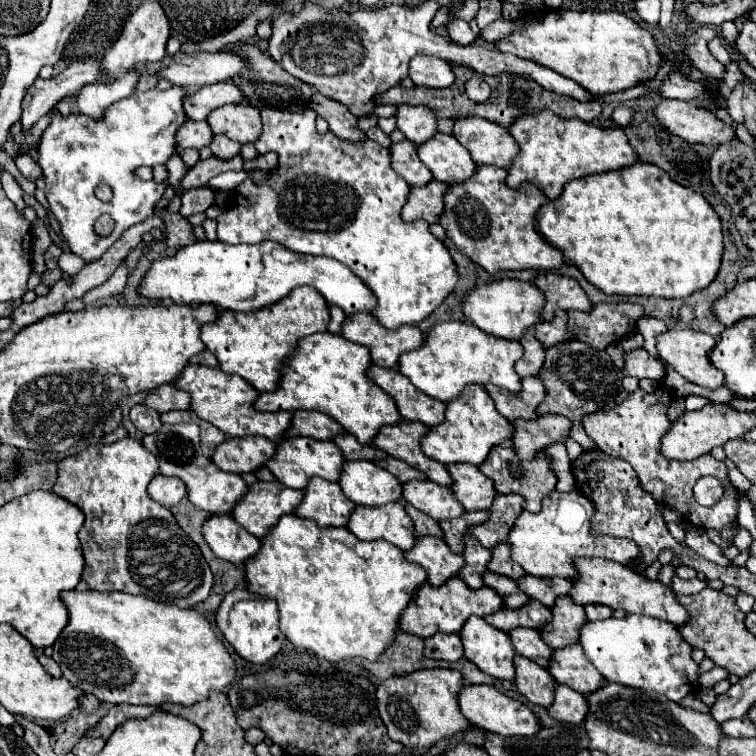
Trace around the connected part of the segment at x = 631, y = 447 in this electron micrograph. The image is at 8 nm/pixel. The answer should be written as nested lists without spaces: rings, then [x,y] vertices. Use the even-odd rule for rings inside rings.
[[[636,389],[634,393],[628,395],[628,399],[624,399],[614,409],[598,411],[596,415],[584,417],[584,429],[594,439],[598,449],[608,453],[610,457],[628,461],[634,467],[634,471],[638,473],[640,487],[646,493],[650,493],[660,505],[674,507],[680,513],[682,521],[694,525],[696,529],[702,529],[702,531],[714,529],[714,531],[722,533],[724,527],[736,523],[738,491],[734,489],[734,485],[728,479],[726,465],[722,461],[716,461],[710,455],[698,457],[692,461],[674,461],[674,459],[666,459],[662,455],[660,441],[666,435],[666,431],[672,427],[668,415],[666,415],[672,399],[674,399],[674,393],[670,389],[656,389],[654,393],[646,393],[644,389]],[[704,475],[712,475],[724,483],[724,495],[712,507],[700,507],[692,497],[694,483]]]

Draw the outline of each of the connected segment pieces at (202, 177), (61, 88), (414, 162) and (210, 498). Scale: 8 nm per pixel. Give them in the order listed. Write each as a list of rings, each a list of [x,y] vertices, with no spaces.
[[[234,157],[232,161],[220,161],[220,159],[198,161],[182,179],[180,189],[176,189],[176,195],[180,197],[184,191],[196,189],[196,187],[208,187],[208,181],[224,171],[242,171],[242,169],[244,169],[242,157]]]
[[[84,61],[84,63],[72,63],[66,71],[60,75],[54,75],[50,79],[36,79],[32,89],[28,89],[28,97],[24,99],[22,109],[22,131],[28,133],[36,121],[48,113],[60,99],[66,95],[76,97],[78,89],[82,89],[86,83],[96,81],[100,77],[100,63],[96,61]]]
[[[400,141],[400,143],[394,143],[390,147],[390,153],[392,153],[392,167],[398,175],[402,175],[408,185],[412,187],[424,187],[432,181],[432,173],[430,169],[420,163],[420,157],[418,157],[418,149],[412,141]]]
[[[180,423],[180,425],[162,425],[158,433],[144,437],[144,447],[150,449],[158,463],[160,473],[168,477],[180,477],[188,487],[188,499],[198,507],[212,515],[230,515],[236,503],[248,493],[248,485],[236,473],[226,473],[218,469],[210,459],[202,455],[200,449],[200,427],[196,423]]]

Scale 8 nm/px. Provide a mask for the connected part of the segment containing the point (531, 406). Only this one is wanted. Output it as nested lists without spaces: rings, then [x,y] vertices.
[[[538,377],[522,379],[522,391],[518,395],[508,393],[508,389],[500,389],[496,385],[486,385],[486,391],[494,399],[498,413],[510,421],[536,419],[536,407],[546,397],[546,387],[542,381],[538,381]]]

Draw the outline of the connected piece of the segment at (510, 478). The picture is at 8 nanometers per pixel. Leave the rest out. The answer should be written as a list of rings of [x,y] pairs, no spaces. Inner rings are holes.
[[[496,445],[492,449],[492,453],[488,455],[488,461],[484,461],[484,465],[480,467],[484,475],[488,475],[494,485],[496,485],[496,491],[502,493],[502,495],[508,495],[508,493],[518,493],[522,495],[526,501],[524,501],[524,509],[530,511],[530,513],[538,513],[542,509],[542,499],[546,495],[550,495],[558,483],[558,477],[556,473],[552,471],[552,459],[548,455],[540,455],[540,457],[534,457],[532,461],[522,461],[514,447],[506,447],[506,445]]]

